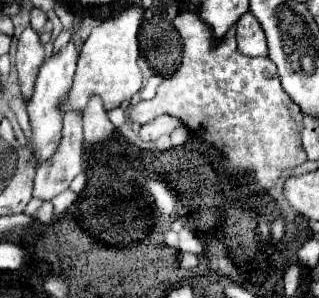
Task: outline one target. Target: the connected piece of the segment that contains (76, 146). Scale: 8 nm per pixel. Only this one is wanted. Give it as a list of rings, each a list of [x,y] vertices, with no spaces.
[[[68,112],[63,121],[62,144],[56,148],[52,158],[38,166],[34,198],[52,200],[70,186],[78,172],[84,171],[83,141],[82,118],[78,118],[76,112]]]

